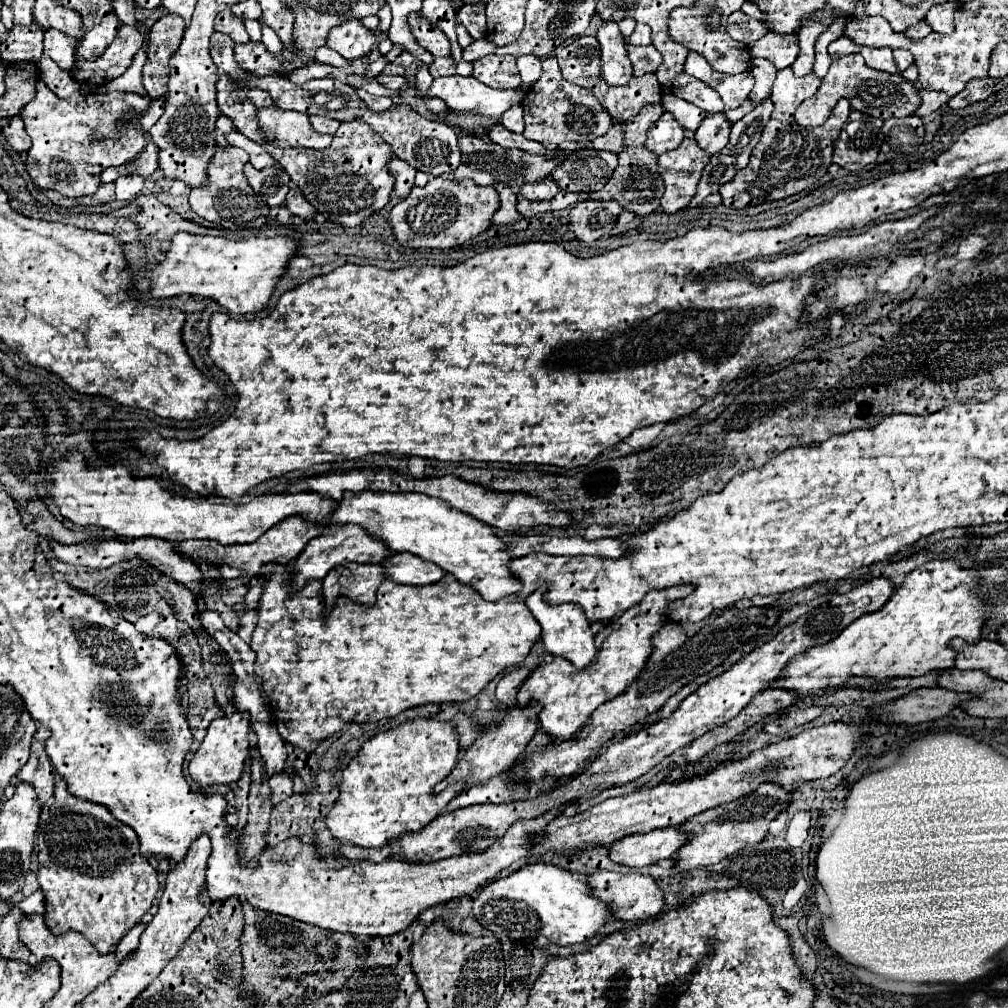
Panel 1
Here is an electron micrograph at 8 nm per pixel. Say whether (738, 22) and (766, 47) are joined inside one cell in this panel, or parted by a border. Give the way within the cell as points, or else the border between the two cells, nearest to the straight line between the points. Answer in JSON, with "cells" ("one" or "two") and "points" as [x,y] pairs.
{"cells":"two","points":[[748,46],[755,43],[755,41],[762,39],[765,35],[767,35],[767,33],[770,33],[771,31]]}

